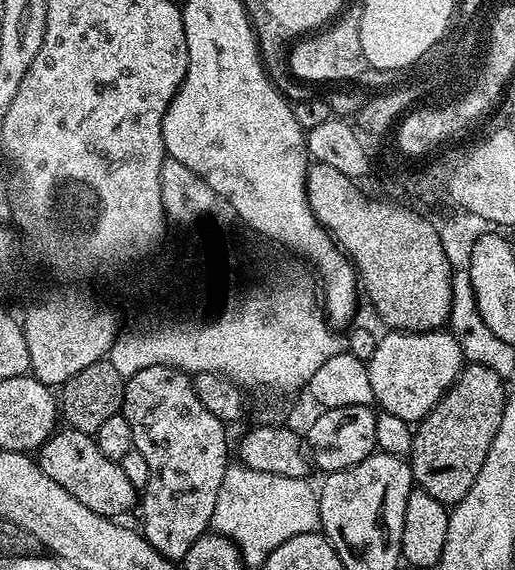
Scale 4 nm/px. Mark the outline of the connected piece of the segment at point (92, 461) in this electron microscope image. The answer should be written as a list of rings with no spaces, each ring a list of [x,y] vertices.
[[[54,433],[35,455],[43,473],[47,473],[47,477],[51,477],[55,485],[63,485],[63,489],[67,489],[67,493],[71,493],[75,501],[83,501],[87,509],[100,515],[125,517],[121,515],[138,506],[139,491],[132,487],[121,464],[111,461],[111,457],[105,456],[99,450],[94,436],[80,433],[61,434]]]

